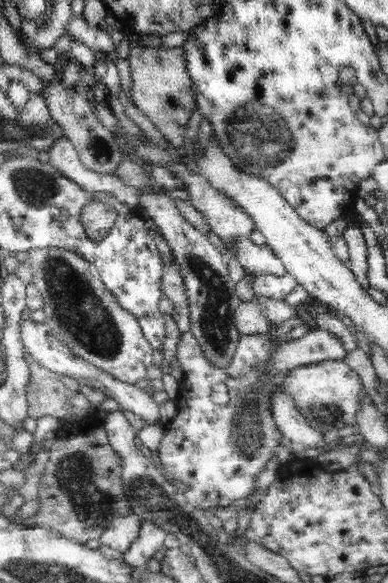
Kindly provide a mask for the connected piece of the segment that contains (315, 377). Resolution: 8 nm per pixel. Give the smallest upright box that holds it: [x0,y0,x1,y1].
[284,359,362,432]

